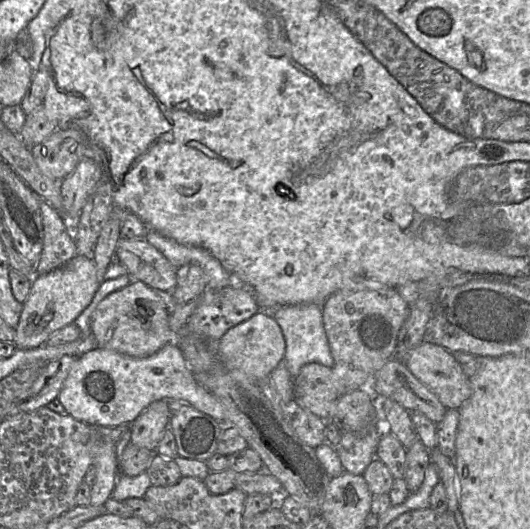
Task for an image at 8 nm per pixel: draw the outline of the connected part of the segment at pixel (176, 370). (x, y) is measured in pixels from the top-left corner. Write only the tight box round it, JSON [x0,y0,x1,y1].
[57,341,231,429]

